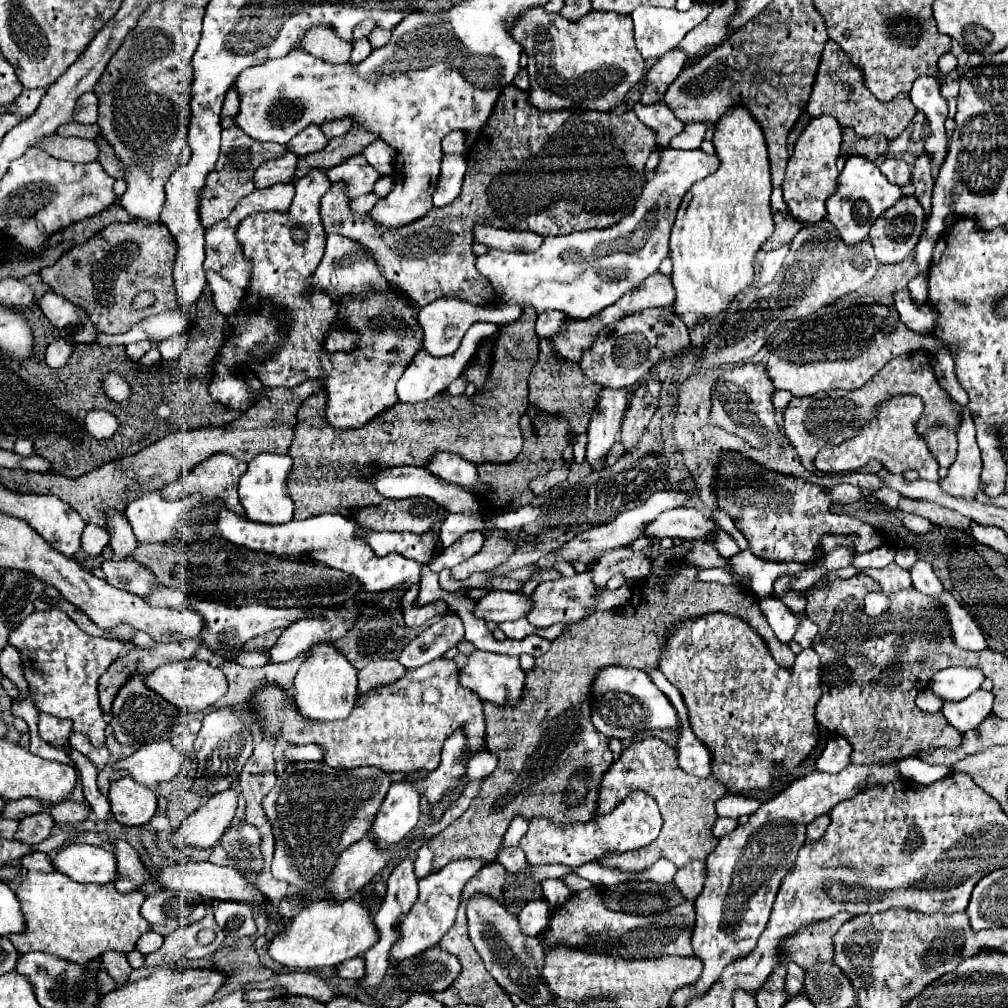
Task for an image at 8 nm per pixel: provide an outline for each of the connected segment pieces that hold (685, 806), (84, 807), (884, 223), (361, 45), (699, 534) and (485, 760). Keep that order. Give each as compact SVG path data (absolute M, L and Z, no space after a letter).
M644 738L632 744L612 764L612 768L604 774L600 784L598 814L610 812L632 790L644 790L650 796L654 796L654 800L658 802L662 818L664 818L660 836L650 846L644 846L640 850L604 856L600 864L638 872L652 866L658 858L668 858L678 868L682 868L690 860L706 860L712 848L716 848L718 838L712 836L712 826L718 820L718 814L714 810L714 804L726 794L726 788L714 776L696 778L680 770L680 766L676 764L676 750L670 748L666 742L662 742L660 738Z
M64 800L64 802L56 804L56 806L52 806L52 810L50 810L52 818L56 820L56 824L62 824L62 822L70 822L70 824L82 822L82 820L88 818L88 812L90 812L90 806L88 806L86 800L84 802Z
M902 196L870 228L870 242L874 246L876 258L882 264L898 264L904 258L912 256L922 230L924 230L924 208L920 206L920 202L914 196Z
M356 40L354 42L354 50L352 50L352 56L350 56L350 64L360 64L362 60L366 60L366 56L372 54L372 46L368 40Z
M674 508L650 522L646 526L646 536L652 536L656 540L662 540L666 536L698 540L708 536L714 528L716 522L706 518L698 508Z
M482 750L482 752L474 754L468 760L468 774L466 774L464 784L472 782L472 780L480 780L484 776L490 776L494 768L496 768L496 756L492 756L492 752Z

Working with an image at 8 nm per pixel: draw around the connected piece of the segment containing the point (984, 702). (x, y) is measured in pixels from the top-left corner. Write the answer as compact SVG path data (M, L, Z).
M976 690L964 702L960 700L956 704L944 704L942 714L946 716L950 726L954 726L960 734L964 734L968 730L974 730L982 720L990 716L992 700L994 700L992 692Z

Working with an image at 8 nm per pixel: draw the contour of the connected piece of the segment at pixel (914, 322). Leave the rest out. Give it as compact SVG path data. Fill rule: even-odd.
M908 288L900 290L894 294L894 306L900 314L900 320L918 334L930 334L936 328L936 320L938 320L938 312L934 310L932 302L924 302L924 304L916 304L908 292Z

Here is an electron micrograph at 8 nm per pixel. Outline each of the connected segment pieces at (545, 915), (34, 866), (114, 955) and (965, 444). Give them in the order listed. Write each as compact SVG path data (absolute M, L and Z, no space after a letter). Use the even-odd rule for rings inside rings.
M546 900L526 902L526 906L522 908L522 912L518 916L522 932L528 936L536 936L540 932L540 928L544 928L548 924L550 912L552 912L552 908Z
M32 852L28 856L24 856L20 860L20 864L26 868L26 870L40 870L40 872L56 872L56 868L52 866L52 860L48 854L44 852Z
M106 952L102 956L102 968L108 970L108 974L118 982L118 984L124 984L132 972L128 960L126 960L126 954L122 952Z
M964 410L964 422L958 430L958 458L948 468L948 476L940 480L940 488L958 498L976 500L980 492L980 448L976 444L976 428L970 420L970 410Z

